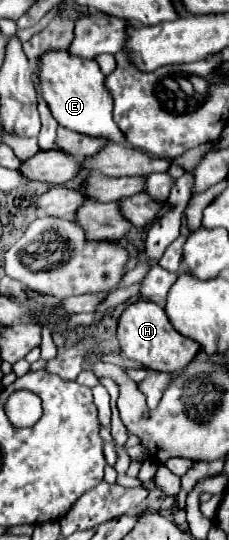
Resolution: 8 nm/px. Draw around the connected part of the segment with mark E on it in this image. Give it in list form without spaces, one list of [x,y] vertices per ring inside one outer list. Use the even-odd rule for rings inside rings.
[[[67,50],[47,52],[41,58],[39,80],[41,80],[41,96],[49,104],[51,114],[59,122],[59,126],[93,138],[127,142],[125,134],[117,128],[113,120],[113,98],[105,88],[105,74],[101,72],[95,60],[71,56]]]

